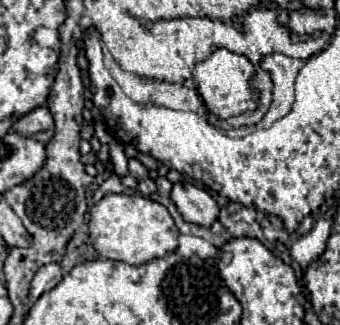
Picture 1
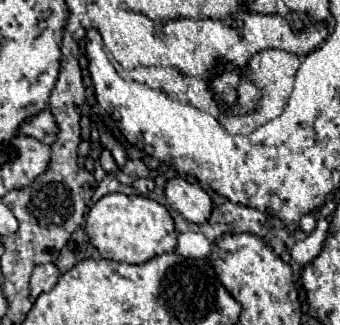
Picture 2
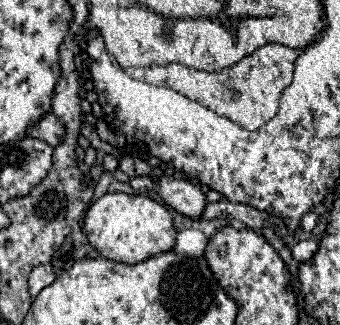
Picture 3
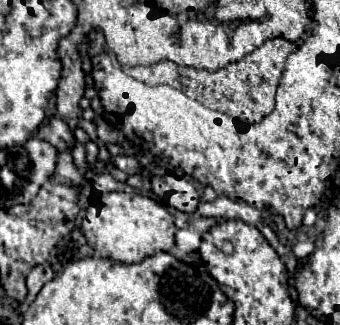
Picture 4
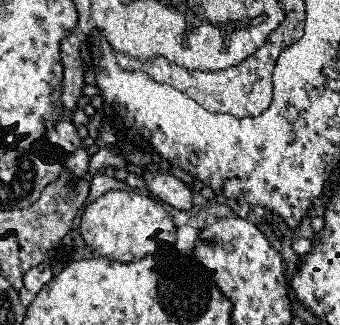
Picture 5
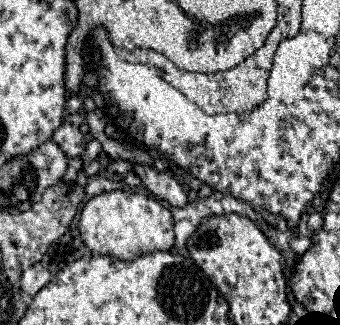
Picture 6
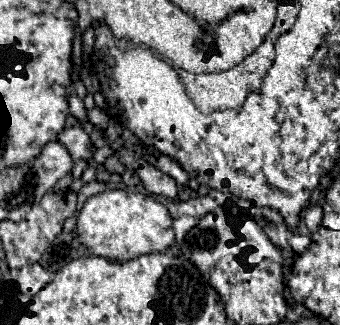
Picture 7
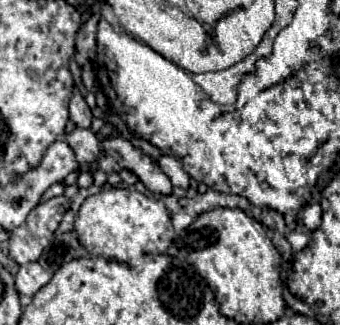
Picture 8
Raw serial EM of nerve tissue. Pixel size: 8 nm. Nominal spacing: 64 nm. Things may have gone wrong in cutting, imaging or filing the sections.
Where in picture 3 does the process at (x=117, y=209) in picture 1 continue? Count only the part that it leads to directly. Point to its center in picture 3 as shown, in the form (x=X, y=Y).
(x=125, y=228)

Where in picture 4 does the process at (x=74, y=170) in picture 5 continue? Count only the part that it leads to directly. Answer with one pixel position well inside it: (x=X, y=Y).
(x=79, y=155)

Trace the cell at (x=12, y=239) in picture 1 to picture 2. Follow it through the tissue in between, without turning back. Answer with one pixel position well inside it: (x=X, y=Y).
(x=0, y=219)

